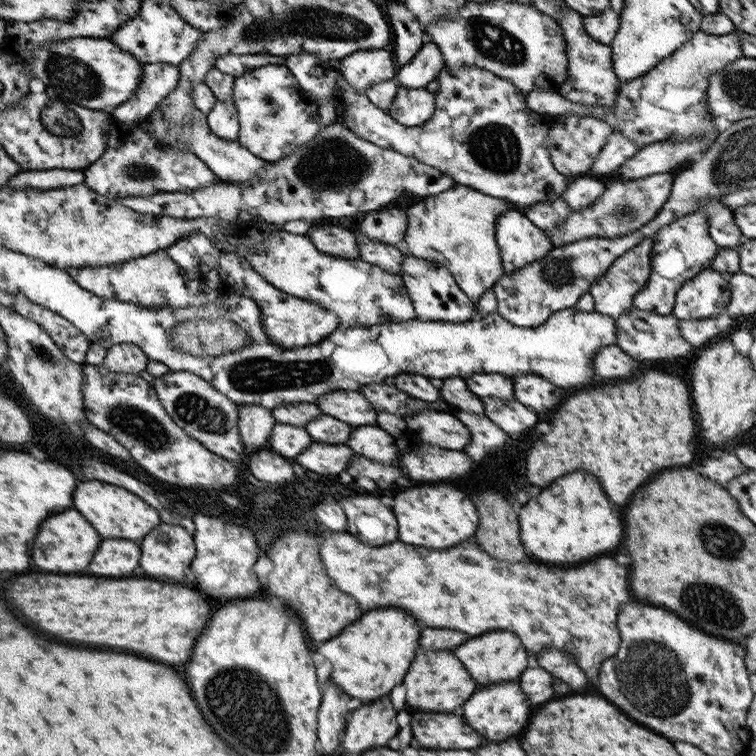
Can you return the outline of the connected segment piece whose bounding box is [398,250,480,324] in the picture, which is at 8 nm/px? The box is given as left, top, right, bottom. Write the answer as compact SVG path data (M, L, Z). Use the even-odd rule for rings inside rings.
M402 250L398 275L401 277L407 296L411 299L415 319L455 324L480 317L475 311L475 301L467 298L459 290L454 278L444 266L411 256Z

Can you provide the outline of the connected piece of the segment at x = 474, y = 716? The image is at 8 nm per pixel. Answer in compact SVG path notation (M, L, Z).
M497 682L479 688L461 706L465 722L489 742L501 742L511 734L517 734L529 720L529 702L525 700L517 682Z

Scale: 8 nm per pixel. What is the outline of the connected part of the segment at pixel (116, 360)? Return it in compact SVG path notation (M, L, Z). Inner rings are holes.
M133 343L111 345L101 364L111 372L137 375L144 370L148 359Z

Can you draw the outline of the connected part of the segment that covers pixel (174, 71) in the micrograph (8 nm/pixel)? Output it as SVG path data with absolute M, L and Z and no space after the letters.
M171 64L143 65L135 92L111 110L111 114L121 122L144 123L150 112L176 87L179 76L178 68Z

